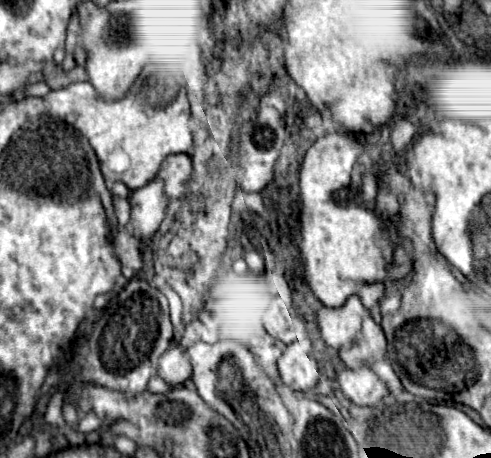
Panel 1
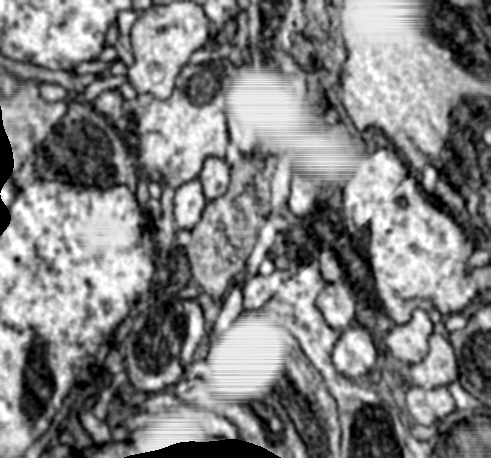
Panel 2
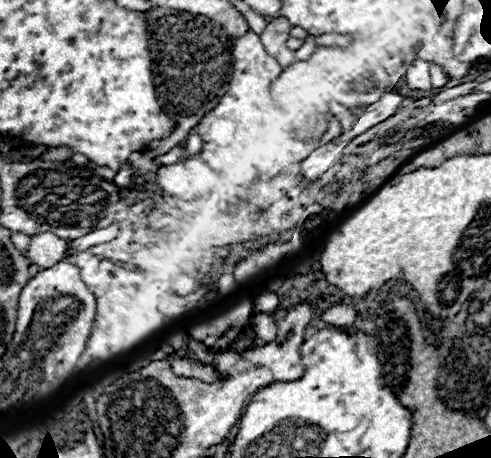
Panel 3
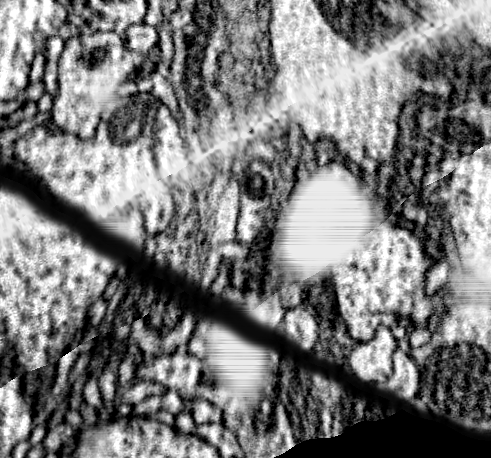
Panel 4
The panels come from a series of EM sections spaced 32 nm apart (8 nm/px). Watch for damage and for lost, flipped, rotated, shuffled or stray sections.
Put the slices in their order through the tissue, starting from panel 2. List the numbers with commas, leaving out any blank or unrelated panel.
2, 4, 1, 3

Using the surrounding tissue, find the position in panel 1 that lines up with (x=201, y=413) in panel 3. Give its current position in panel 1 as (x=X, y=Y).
(x=432, y=299)

